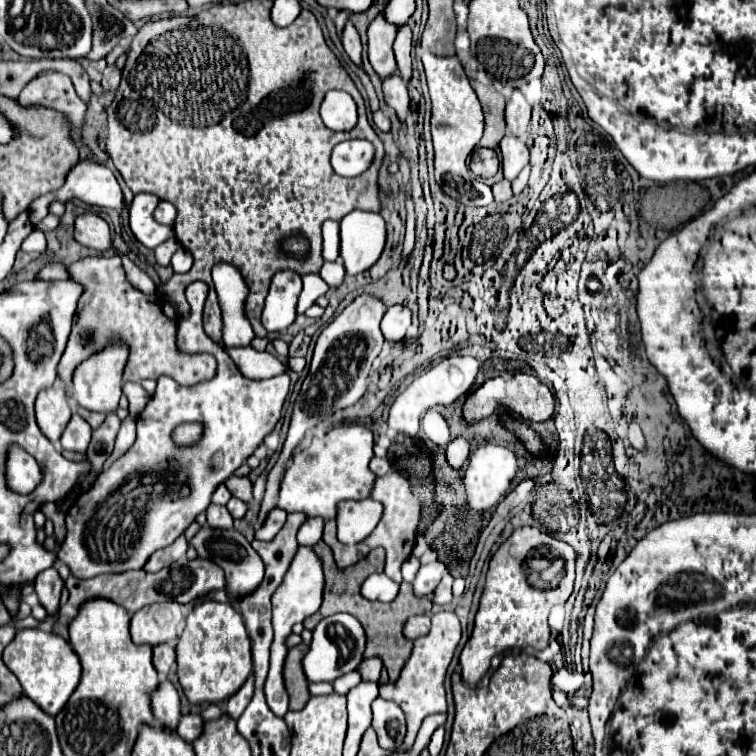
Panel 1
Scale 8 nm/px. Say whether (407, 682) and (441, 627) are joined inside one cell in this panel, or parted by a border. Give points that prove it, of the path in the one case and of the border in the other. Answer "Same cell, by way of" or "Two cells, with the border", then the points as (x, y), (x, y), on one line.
Same cell, by way of (424, 656)

